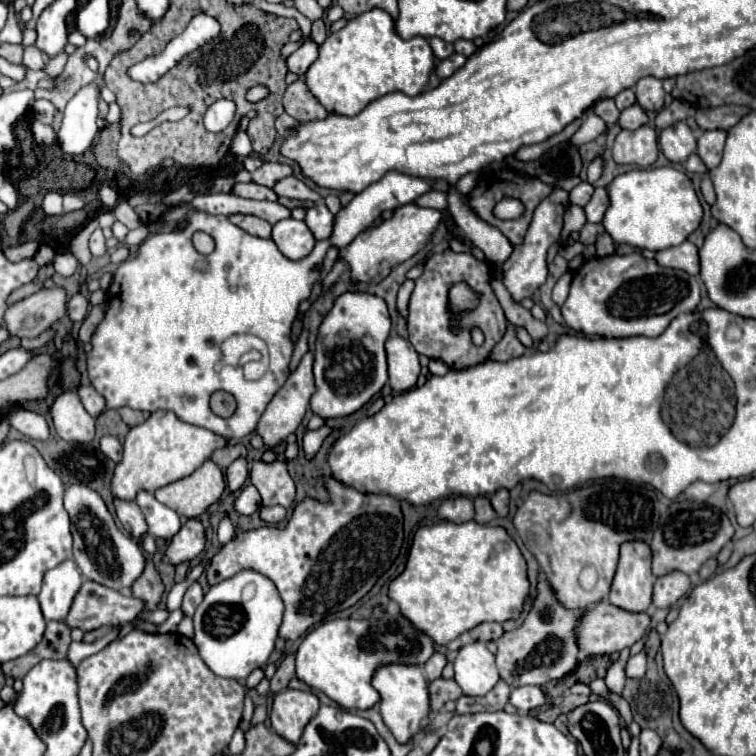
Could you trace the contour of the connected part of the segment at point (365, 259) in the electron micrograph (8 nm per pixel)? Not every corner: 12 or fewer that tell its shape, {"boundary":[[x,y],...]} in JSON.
{"boundary":[[415,203],[341,251],[351,275],[381,281],[419,253],[441,219]]}

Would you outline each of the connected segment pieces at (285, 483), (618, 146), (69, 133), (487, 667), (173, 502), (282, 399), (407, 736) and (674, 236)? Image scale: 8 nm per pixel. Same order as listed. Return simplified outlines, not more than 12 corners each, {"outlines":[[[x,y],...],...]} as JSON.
{"outlines":[[[290,443],[285,461],[251,463],[251,483],[263,505],[291,507],[295,483],[287,464],[299,452]],[[623,129],[613,143],[621,165],[657,161],[657,131]],[[99,81],[65,107],[59,145],[83,155],[95,135]],[[485,643],[459,649],[455,681],[463,695],[483,697],[499,681]],[[207,459],[157,489],[159,503],[193,519],[219,501],[225,479]],[[313,355],[267,405],[257,433],[275,447],[295,433],[315,391]],[[381,667],[371,683],[399,743],[431,715],[423,667]],[[673,167],[627,171],[607,191],[615,243],[661,251],[703,221]]]}

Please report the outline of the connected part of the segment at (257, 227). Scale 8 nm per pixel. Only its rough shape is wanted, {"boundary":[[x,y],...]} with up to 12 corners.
{"boundary":[[231,215],[243,231],[271,239],[273,225],[255,215]]}

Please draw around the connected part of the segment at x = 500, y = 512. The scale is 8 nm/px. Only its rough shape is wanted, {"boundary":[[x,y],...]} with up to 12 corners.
{"boundary":[[499,489],[491,495],[497,517],[509,513],[509,491]]}

